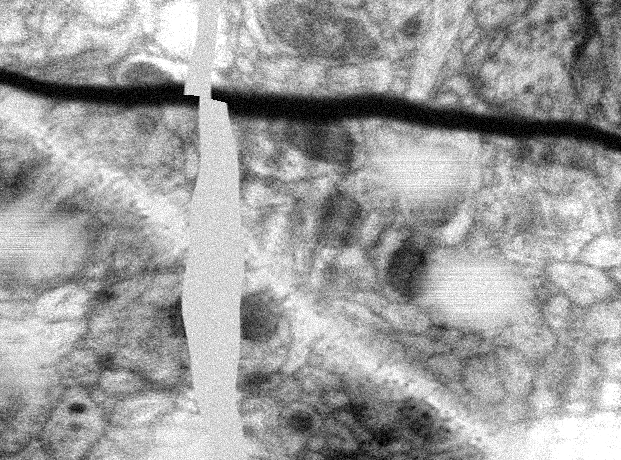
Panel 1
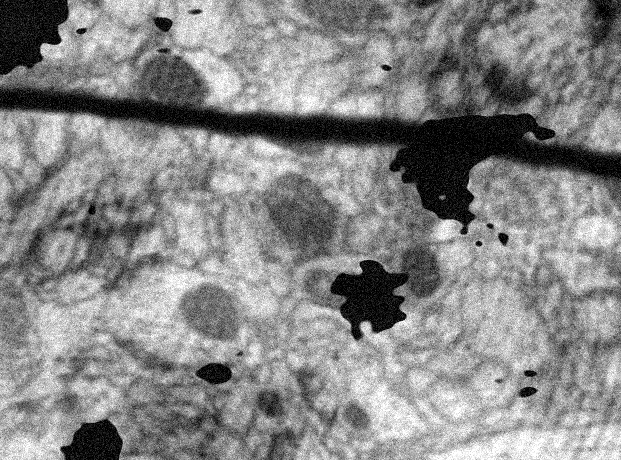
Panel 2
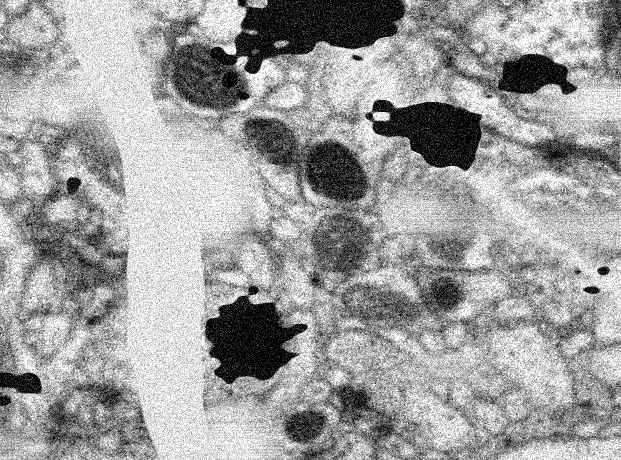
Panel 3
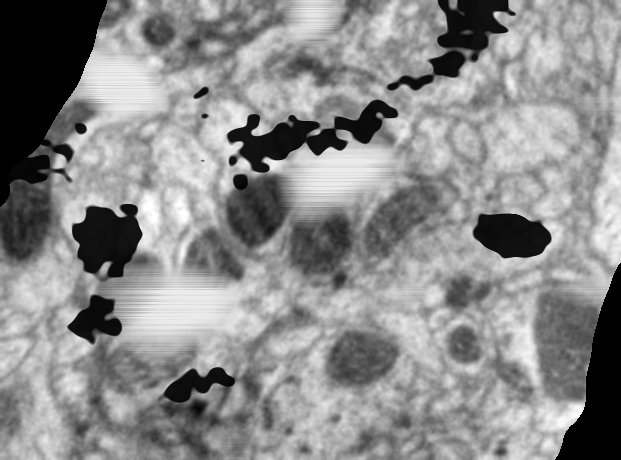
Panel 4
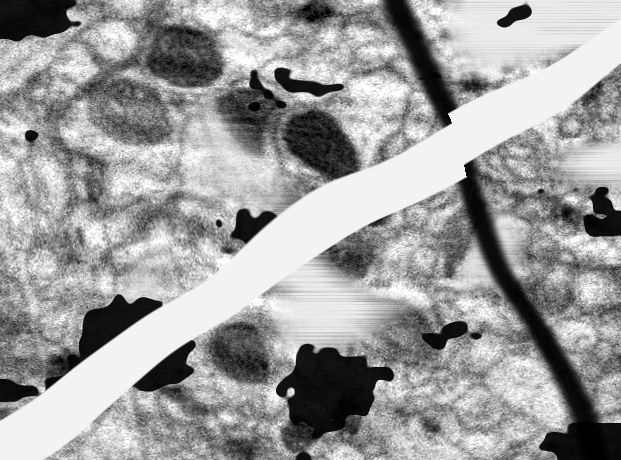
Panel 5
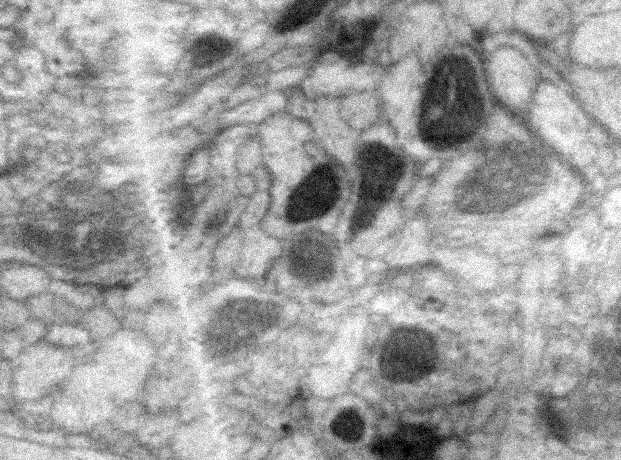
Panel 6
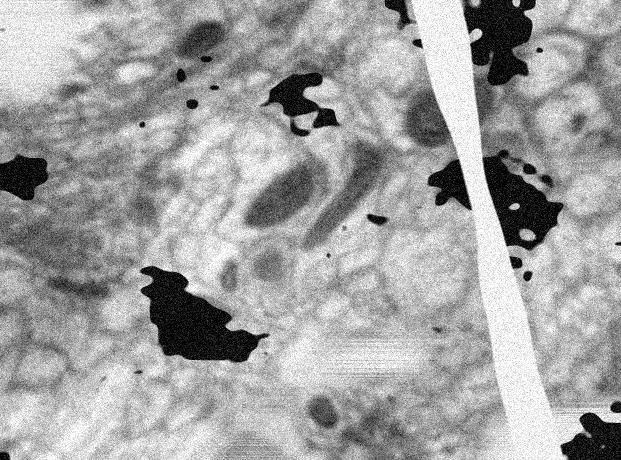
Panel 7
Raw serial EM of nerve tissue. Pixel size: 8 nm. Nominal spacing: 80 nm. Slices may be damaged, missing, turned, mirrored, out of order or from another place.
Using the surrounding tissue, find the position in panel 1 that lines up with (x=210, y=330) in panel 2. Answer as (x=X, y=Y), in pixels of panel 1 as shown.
(x=257, y=340)

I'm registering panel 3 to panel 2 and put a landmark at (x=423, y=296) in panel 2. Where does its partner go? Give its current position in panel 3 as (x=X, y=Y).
(x=441, y=313)

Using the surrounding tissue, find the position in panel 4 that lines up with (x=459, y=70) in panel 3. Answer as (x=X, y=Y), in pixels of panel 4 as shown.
(x=238, y=42)

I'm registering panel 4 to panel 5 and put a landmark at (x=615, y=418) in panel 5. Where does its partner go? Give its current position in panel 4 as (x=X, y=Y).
(x=573, y=5)

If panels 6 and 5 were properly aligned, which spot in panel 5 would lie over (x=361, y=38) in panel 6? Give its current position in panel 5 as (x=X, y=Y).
(x=296, y=16)

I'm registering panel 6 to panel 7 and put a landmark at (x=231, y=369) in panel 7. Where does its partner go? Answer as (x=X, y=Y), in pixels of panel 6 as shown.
(x=255, y=392)

